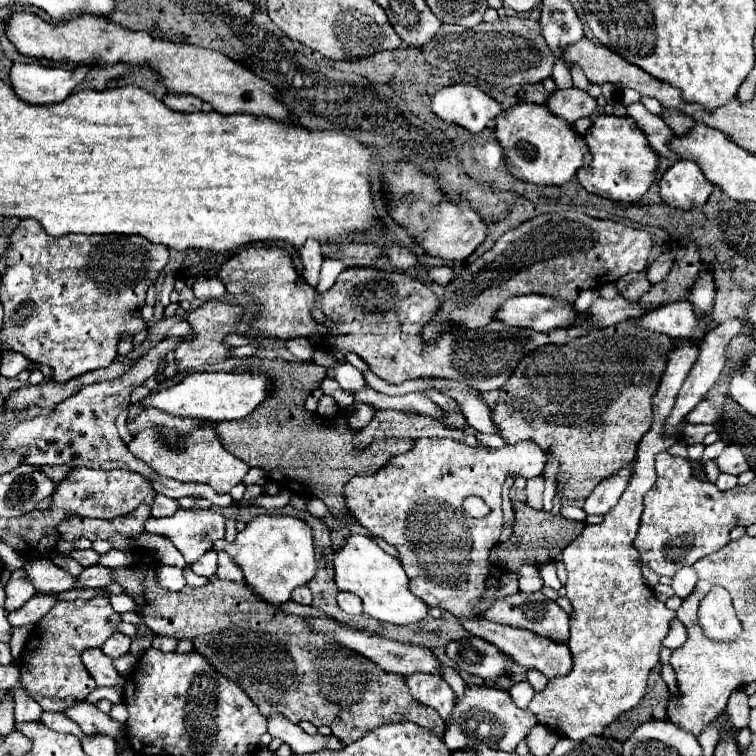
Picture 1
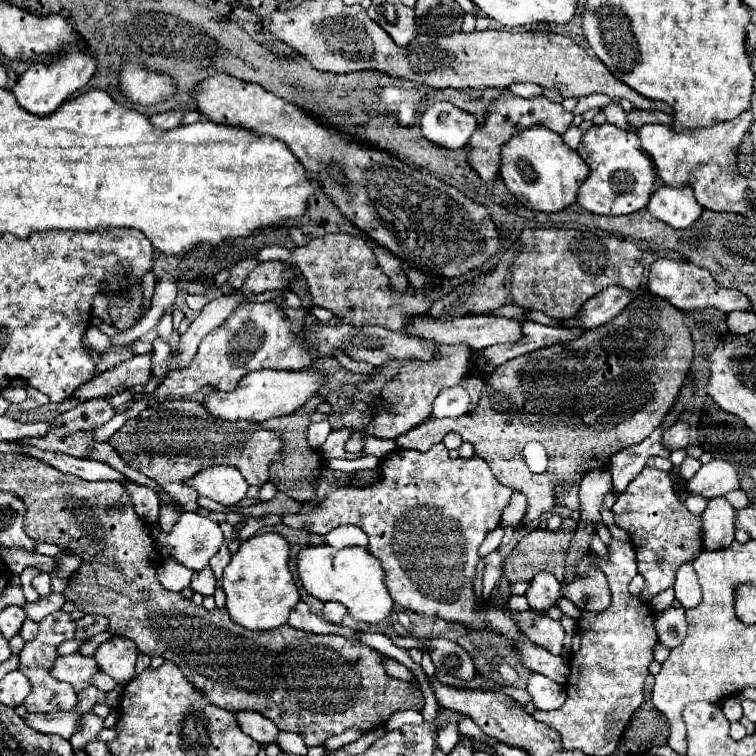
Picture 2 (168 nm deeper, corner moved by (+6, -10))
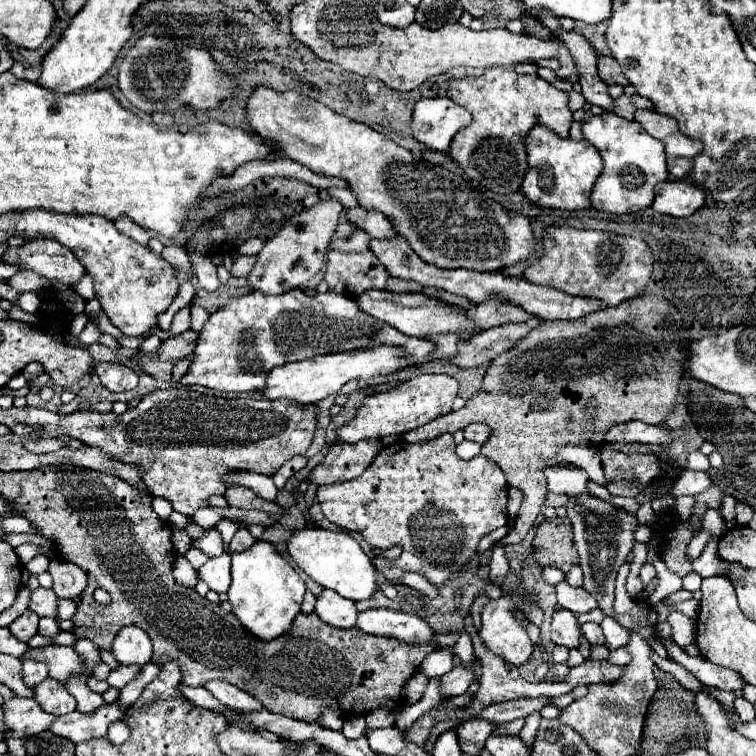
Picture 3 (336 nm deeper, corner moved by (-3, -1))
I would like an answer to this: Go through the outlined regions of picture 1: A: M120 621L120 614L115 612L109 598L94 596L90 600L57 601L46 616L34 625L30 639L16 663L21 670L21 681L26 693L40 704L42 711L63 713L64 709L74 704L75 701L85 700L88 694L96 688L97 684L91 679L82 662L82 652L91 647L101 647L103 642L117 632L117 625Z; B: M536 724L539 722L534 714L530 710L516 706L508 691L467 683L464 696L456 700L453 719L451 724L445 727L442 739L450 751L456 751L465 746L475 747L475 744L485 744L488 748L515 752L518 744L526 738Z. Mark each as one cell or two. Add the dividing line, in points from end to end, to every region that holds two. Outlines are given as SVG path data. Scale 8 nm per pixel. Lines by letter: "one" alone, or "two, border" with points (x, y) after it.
A: one
B: one

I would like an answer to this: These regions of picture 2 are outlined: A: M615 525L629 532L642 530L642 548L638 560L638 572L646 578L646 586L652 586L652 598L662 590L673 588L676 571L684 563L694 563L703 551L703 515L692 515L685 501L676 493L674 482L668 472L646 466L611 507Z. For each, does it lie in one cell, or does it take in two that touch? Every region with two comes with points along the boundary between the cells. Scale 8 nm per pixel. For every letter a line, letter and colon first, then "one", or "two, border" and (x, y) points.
A: one

